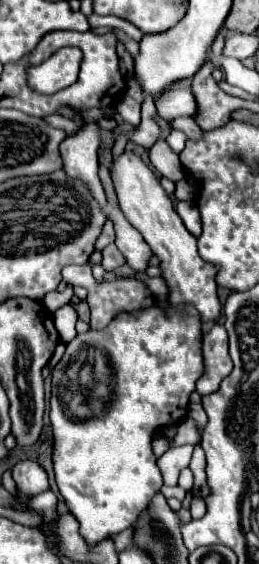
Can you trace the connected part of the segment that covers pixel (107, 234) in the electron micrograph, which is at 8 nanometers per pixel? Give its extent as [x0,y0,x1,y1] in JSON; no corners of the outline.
[96,220,114,250]

